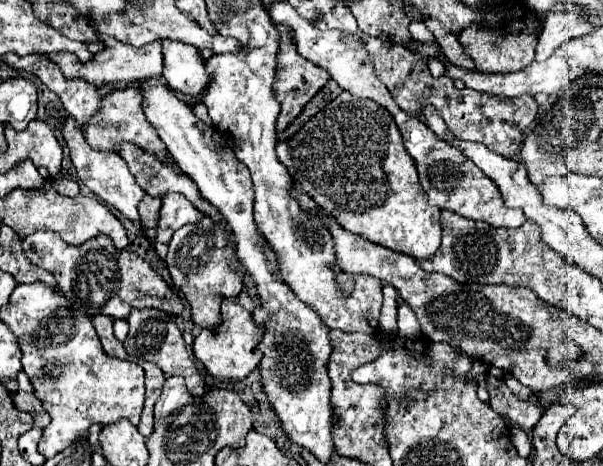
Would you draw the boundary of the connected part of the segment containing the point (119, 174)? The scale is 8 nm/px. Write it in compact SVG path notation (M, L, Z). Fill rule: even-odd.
M71 116L65 118L63 122L63 140L69 146L69 154L71 154L71 162L77 170L77 178L95 194L99 196L103 202L111 204L113 208L117 208L123 216L127 216L131 222L139 222L139 212L137 212L137 204L143 198L143 190L133 182L133 174L129 174L129 168L125 166L125 160L121 160L121 156L117 152L103 152L103 150L93 150L83 132L79 130L79 126L75 124L75 120Z

